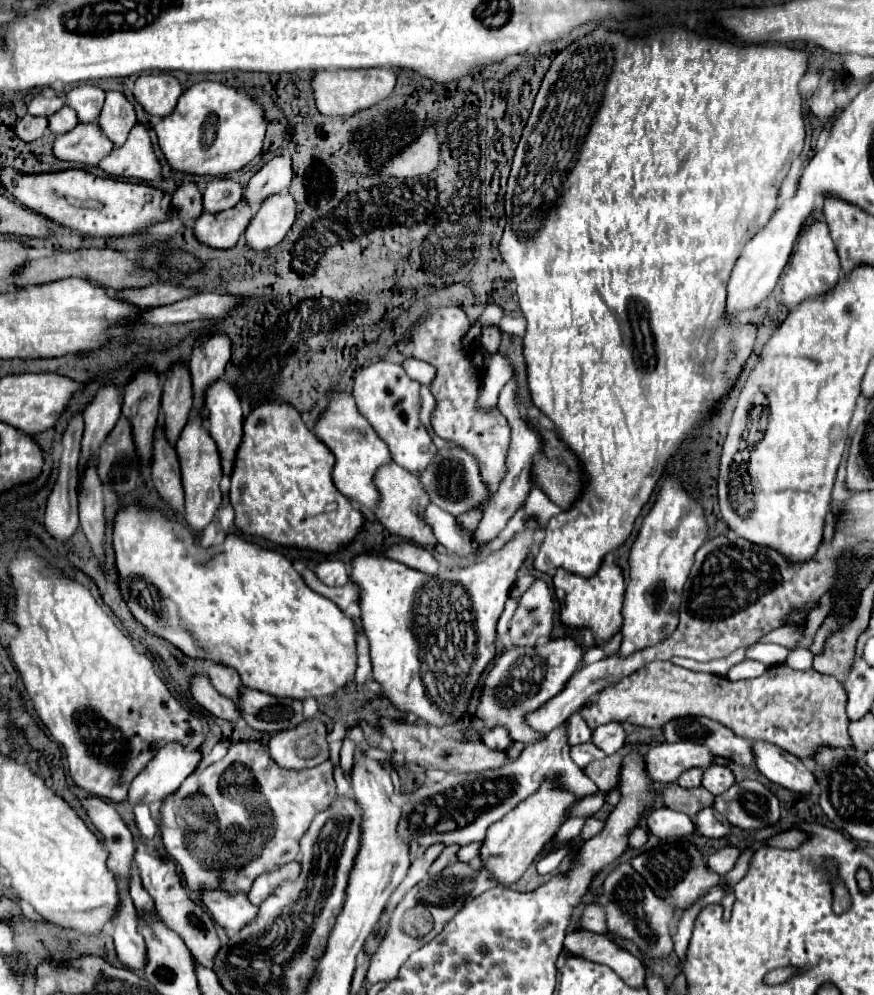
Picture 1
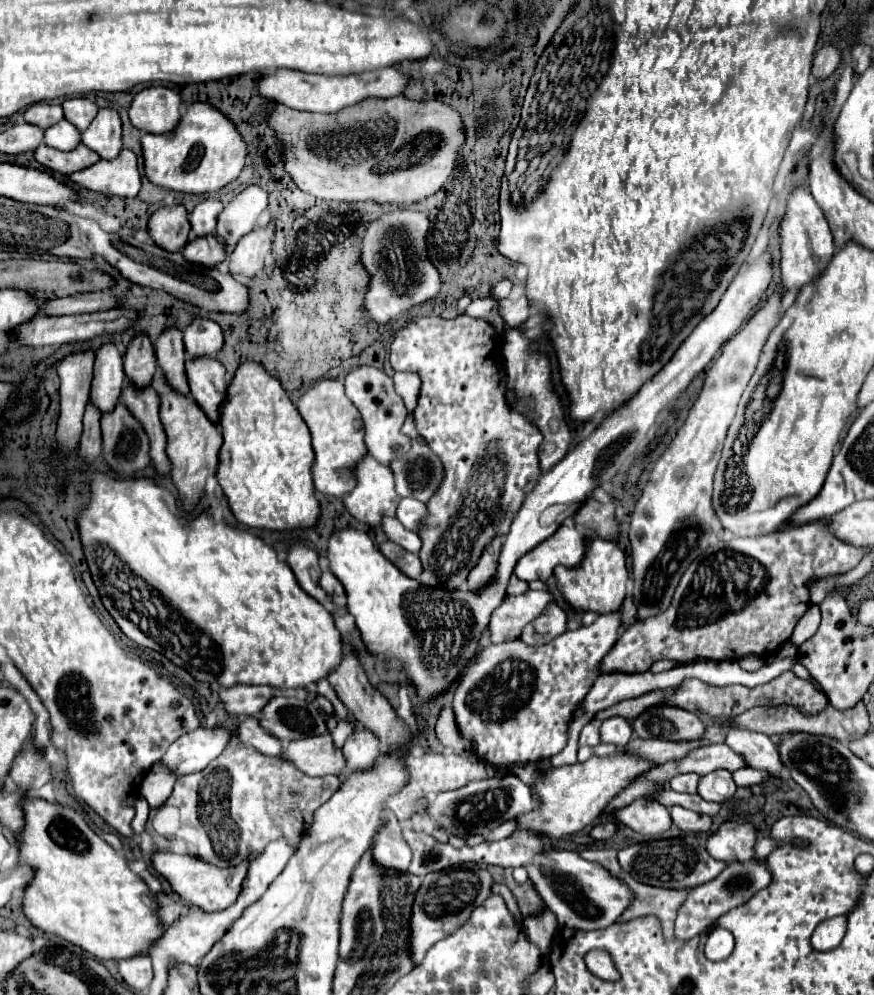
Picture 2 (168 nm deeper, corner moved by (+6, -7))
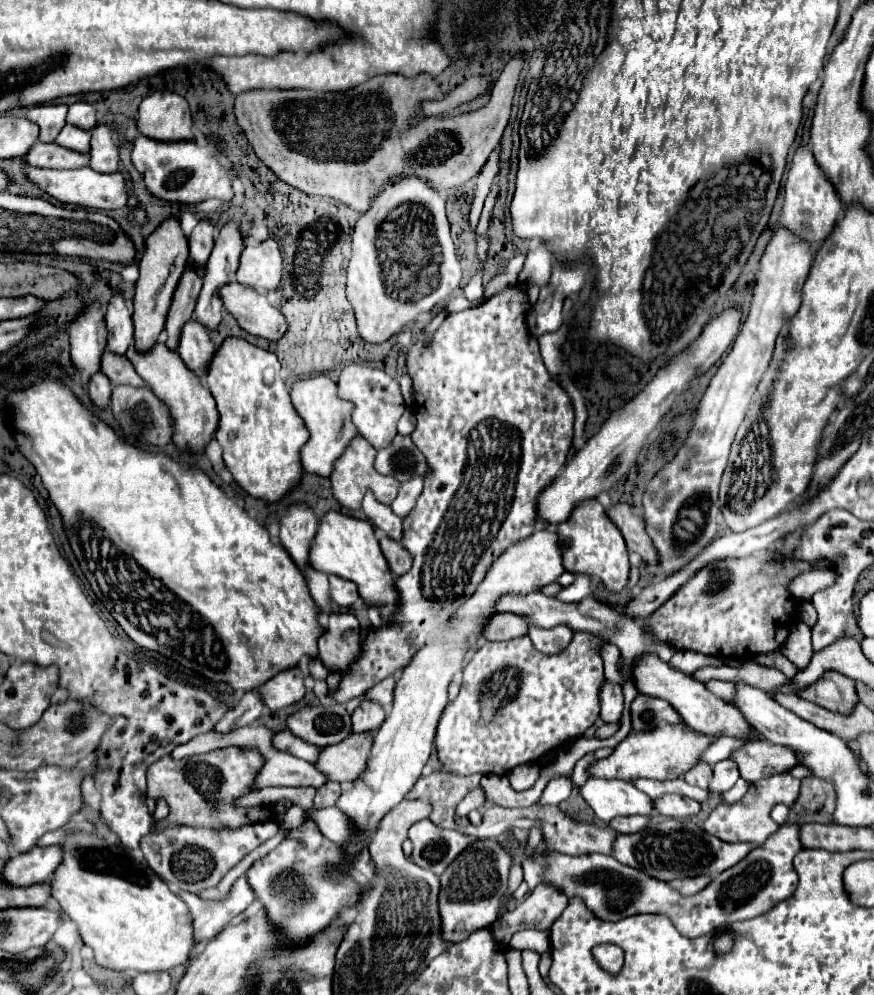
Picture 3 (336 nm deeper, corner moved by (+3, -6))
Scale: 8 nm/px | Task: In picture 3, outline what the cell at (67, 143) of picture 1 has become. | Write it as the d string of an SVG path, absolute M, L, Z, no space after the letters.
M33 144L27 152L27 162L37 168L83 168L89 162L89 154L79 154L59 144Z

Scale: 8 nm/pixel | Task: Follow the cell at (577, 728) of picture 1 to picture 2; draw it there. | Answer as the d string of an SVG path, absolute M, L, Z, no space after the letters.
M588 723L584 725L582 733L580 733L580 745L598 745L600 737L598 737L598 723Z

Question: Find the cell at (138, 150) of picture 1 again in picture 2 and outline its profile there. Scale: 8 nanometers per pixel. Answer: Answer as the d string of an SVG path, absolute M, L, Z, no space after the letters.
M122 149L118 157L110 161L100 159L92 167L86 167L80 173L72 173L68 177L92 191L120 197L136 197L142 187L138 157L132 149Z

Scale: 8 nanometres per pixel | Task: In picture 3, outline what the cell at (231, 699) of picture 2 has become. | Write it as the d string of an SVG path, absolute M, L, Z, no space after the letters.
M299 666L287 668L285 672L273 676L273 680L269 680L265 686L261 686L259 692L263 694L265 706L271 710L281 710L285 706L297 704L307 692L303 684L303 672Z

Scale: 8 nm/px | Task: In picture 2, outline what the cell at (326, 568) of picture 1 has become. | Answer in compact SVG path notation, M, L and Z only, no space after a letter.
M326 571L326 573L322 573L322 577L320 577L320 587L328 593L328 595L332 595L332 597L336 597L336 595L344 595L344 587L342 587L342 583L334 577L334 573L330 573L330 571Z

